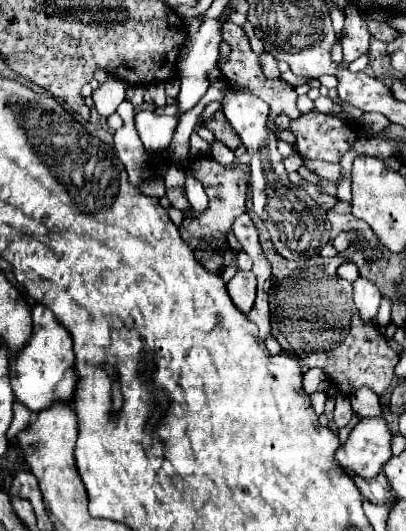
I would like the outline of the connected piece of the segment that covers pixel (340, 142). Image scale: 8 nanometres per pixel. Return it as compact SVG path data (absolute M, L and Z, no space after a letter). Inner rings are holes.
M308 112L302 114L300 118L291 120L286 114L280 114L275 119L276 125L280 129L289 129L296 134L296 150L300 152L302 158L316 158L316 160L326 160L326 162L338 162L358 140L360 130L356 128L356 124L348 124L336 116L330 114L322 114L322 112Z

